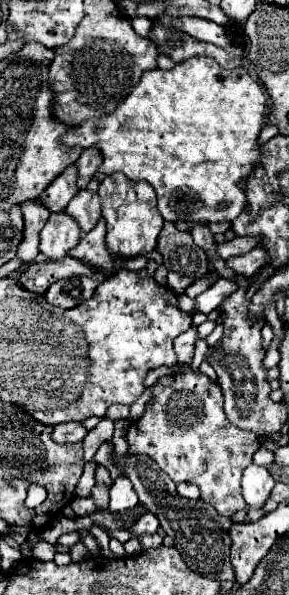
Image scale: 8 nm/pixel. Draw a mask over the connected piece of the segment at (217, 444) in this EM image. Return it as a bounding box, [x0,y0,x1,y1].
[126,356,260,516]

